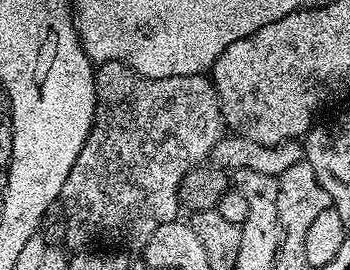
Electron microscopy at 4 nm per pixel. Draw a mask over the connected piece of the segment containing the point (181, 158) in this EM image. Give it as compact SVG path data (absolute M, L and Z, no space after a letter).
M103 61L97 66L94 81L94 125L88 139L84 139L84 147L80 147L80 155L76 155L76 163L72 163L72 171L68 171L68 179L64 179L60 198L60 209L62 205L66 212L66 241L74 251L93 246L90 244L97 237L123 250L142 251L164 223L179 216L180 183L188 171L209 158L219 136L227 132L226 121L218 107L213 80L201 73L152 79L135 73L123 61Z

